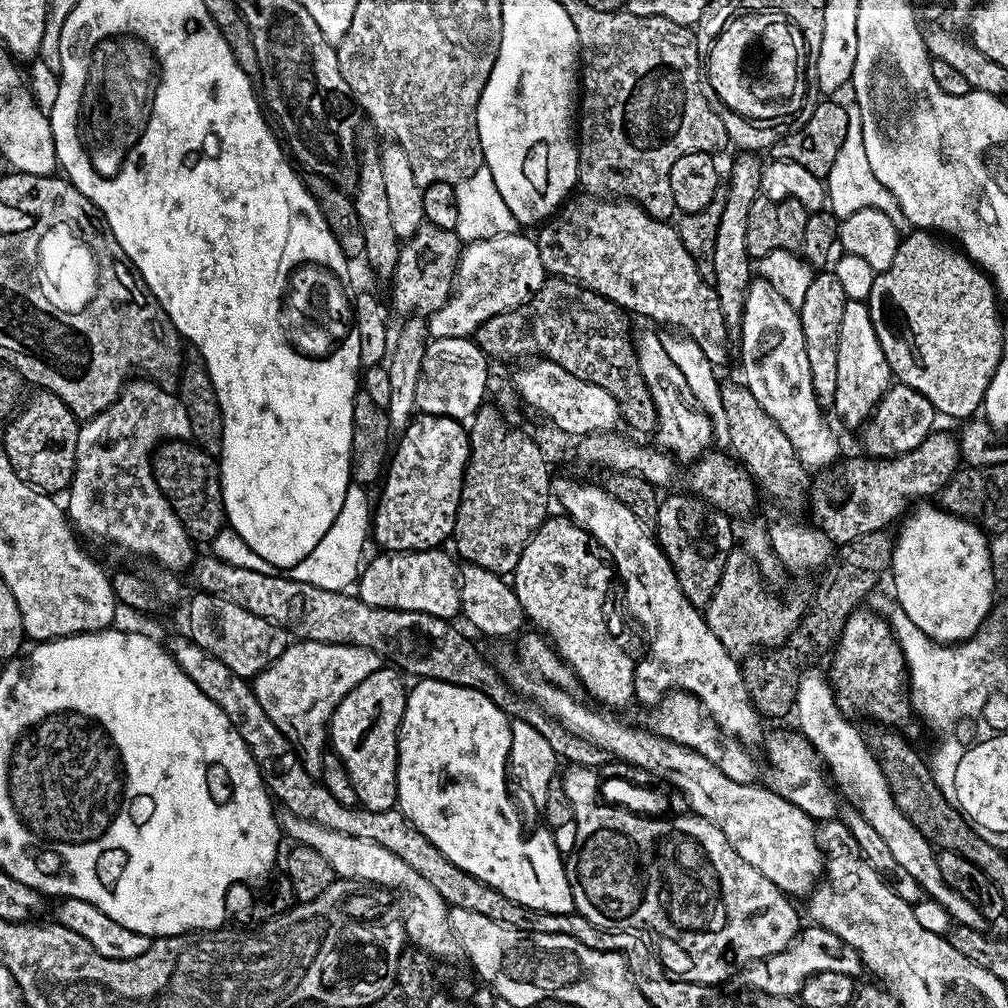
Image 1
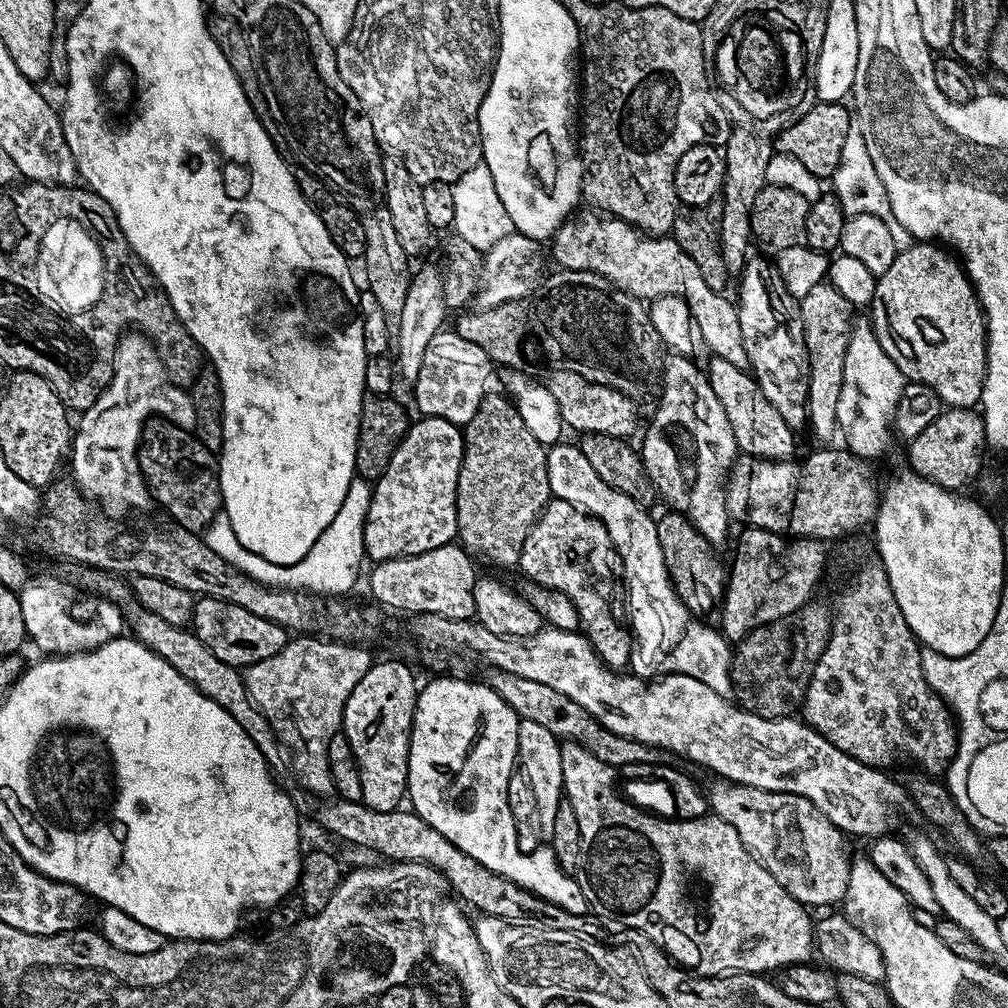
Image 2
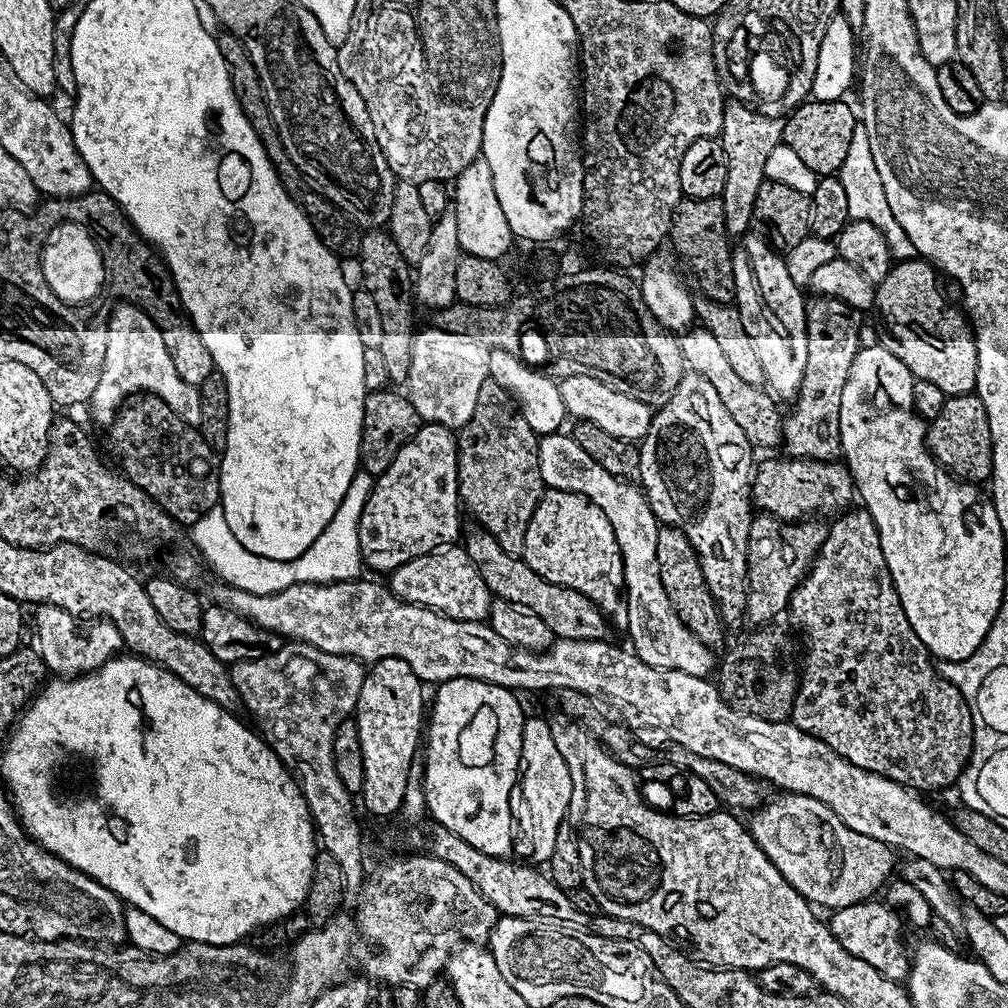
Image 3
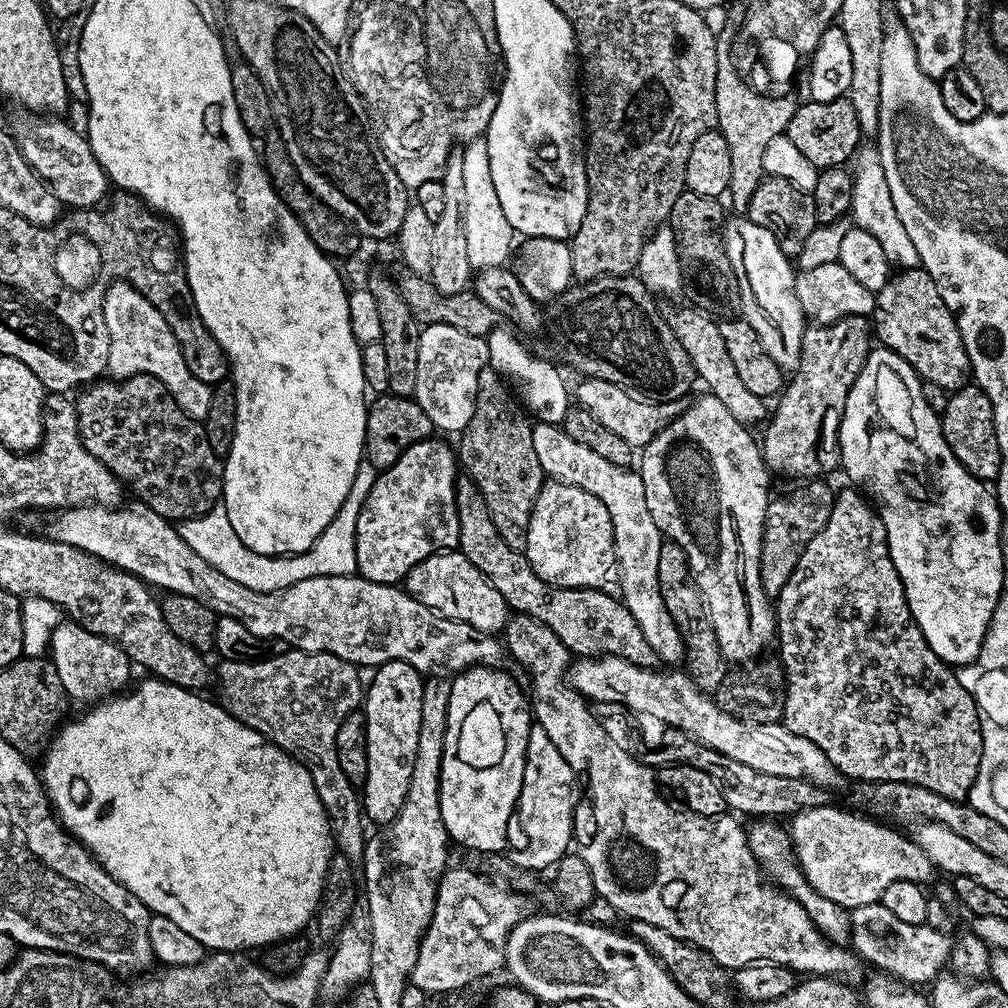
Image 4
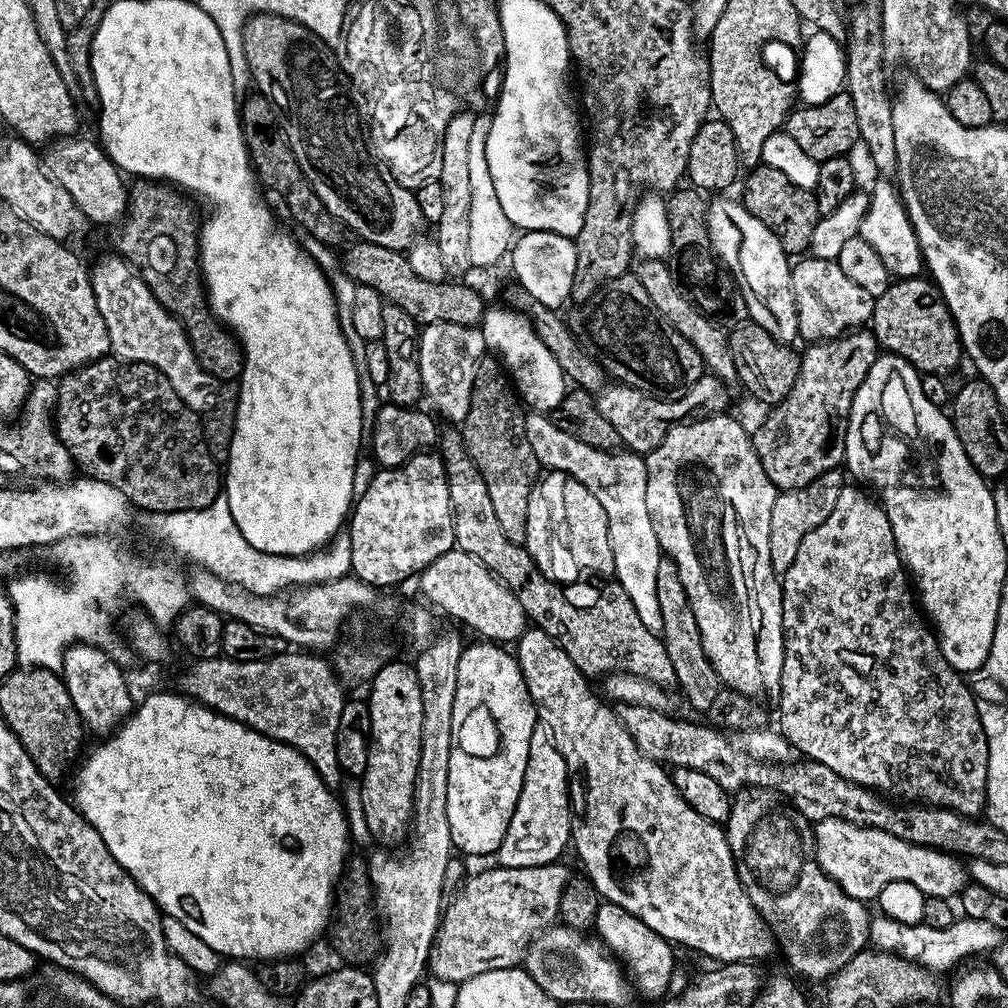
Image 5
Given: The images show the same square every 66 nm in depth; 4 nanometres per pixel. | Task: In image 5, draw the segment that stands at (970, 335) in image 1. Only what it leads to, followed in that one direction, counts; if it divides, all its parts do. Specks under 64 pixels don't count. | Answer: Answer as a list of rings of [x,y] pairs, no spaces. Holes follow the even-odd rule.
[[[931,279],[896,280],[889,283],[886,294],[875,297],[875,302],[870,331],[876,335],[876,343],[885,353],[901,356],[921,374],[948,374],[951,368],[959,366],[962,361],[960,336],[956,333],[956,324],[952,321],[946,302],[940,297],[940,289]]]

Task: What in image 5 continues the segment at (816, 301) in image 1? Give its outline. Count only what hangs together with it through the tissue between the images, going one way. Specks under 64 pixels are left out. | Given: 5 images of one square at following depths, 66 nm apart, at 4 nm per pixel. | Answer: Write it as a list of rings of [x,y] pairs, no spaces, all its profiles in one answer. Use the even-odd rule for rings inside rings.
[[[853,330],[833,340],[817,340],[807,345],[800,357],[800,373],[789,396],[771,409],[764,425],[752,436],[758,458],[777,490],[796,489],[808,483],[831,468],[840,468],[844,459],[844,428],[848,424],[850,406],[858,386],[866,378],[870,366],[874,366],[878,355],[876,335],[870,330]]]

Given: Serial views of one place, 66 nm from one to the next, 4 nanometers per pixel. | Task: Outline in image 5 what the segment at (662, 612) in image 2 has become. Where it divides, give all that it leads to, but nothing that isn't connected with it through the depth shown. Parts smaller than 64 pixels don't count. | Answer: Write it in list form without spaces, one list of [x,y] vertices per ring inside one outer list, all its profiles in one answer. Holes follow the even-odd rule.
[[[528,414],[524,417],[526,426],[526,438],[530,438],[530,447],[538,458],[538,462],[545,469],[554,472],[564,472],[567,476],[573,476],[598,502],[602,502],[602,510],[606,510],[608,519],[608,533],[610,534],[610,550],[612,551],[612,572],[615,583],[622,586],[626,594],[630,596],[634,608],[638,611],[638,618],[645,623],[651,632],[661,633],[662,612],[659,609],[657,594],[655,593],[655,579],[658,575],[658,562],[662,559],[658,534],[654,534],[654,526],[650,522],[650,510],[646,510],[646,466],[645,457],[631,450],[613,450],[603,452],[594,446],[586,446],[586,442],[578,442],[566,430],[553,422],[544,414]]]

